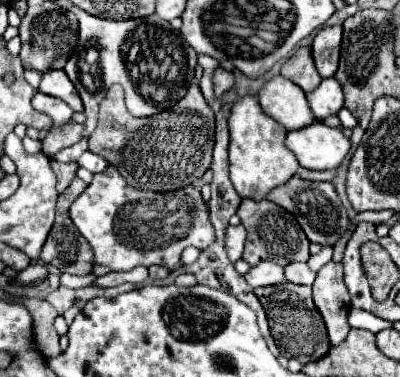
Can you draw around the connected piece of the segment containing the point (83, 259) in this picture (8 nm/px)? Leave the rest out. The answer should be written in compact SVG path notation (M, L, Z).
M74 180L60 196L56 204L56 222L48 234L48 240L42 248L40 260L44 264L56 266L60 272L68 274L90 274L94 268L94 252L80 232L74 228L68 210L70 204L82 194L82 180Z

